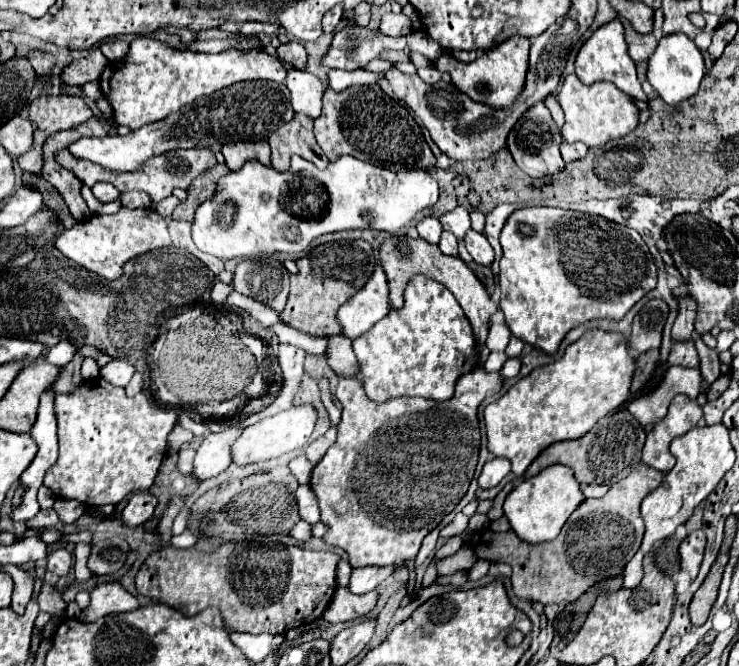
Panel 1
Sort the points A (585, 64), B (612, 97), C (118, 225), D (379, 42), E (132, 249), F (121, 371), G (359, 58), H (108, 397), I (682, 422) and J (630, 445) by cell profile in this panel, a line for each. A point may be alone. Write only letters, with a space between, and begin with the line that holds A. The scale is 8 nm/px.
A
B
C E
D G
F
H
I
J

